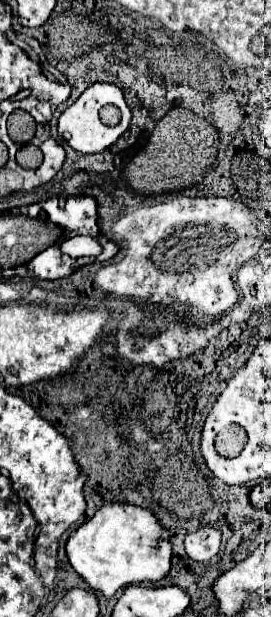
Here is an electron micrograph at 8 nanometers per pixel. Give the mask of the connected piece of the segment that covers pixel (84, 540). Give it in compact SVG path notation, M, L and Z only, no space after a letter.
M110 502L70 534L66 554L72 568L88 586L110 598L122 586L162 580L170 570L172 544L170 532L160 524L152 510Z

